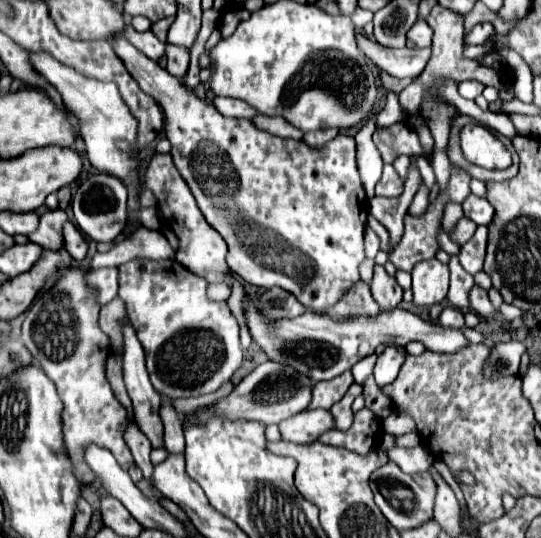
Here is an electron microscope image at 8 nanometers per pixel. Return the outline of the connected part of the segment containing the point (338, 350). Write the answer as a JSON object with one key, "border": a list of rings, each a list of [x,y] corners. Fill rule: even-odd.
{"border":[[[244,291],[244,315],[254,343],[266,353],[270,361],[288,365],[312,381],[332,379],[348,371],[354,363],[372,355],[384,341],[394,341],[402,347],[410,341],[420,341],[428,351],[436,353],[458,353],[470,343],[462,331],[448,331],[440,325],[432,325],[404,309],[382,311],[376,319],[348,319],[348,323],[332,323],[328,315],[316,315],[310,311],[298,319],[272,319],[264,315],[258,309],[256,299]]]}

